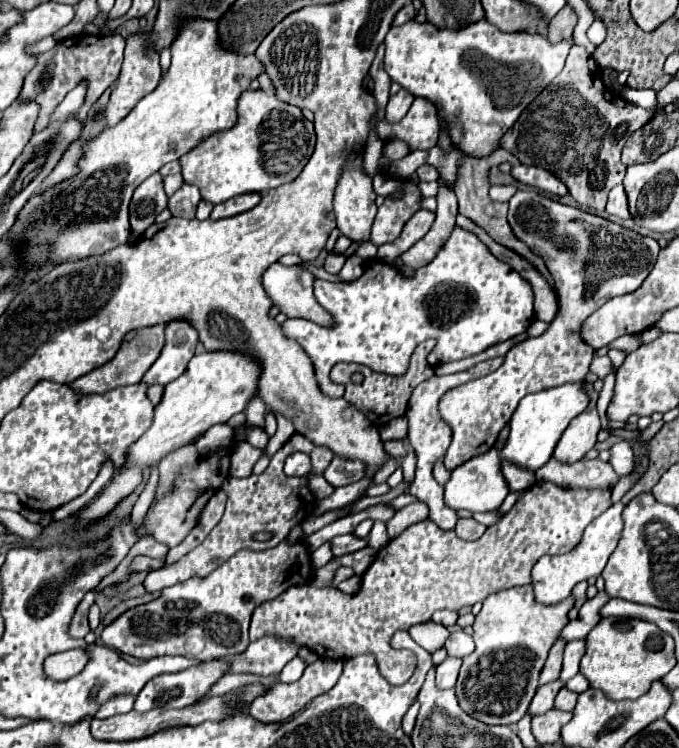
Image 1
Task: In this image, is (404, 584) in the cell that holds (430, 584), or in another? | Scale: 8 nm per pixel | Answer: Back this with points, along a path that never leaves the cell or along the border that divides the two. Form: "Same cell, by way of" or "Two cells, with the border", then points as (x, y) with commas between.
Same cell, by way of (417, 582)

